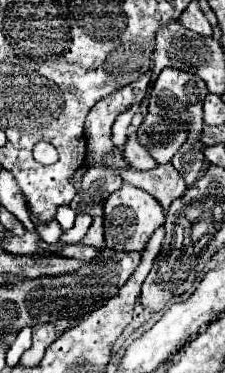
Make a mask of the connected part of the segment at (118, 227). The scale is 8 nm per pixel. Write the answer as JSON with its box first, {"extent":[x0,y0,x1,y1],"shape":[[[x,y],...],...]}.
{"extent":[105,184,165,252],"shape":[[[123,184],[105,204],[105,246],[117,252],[141,252],[163,220],[165,214],[153,196],[131,184]]]}

